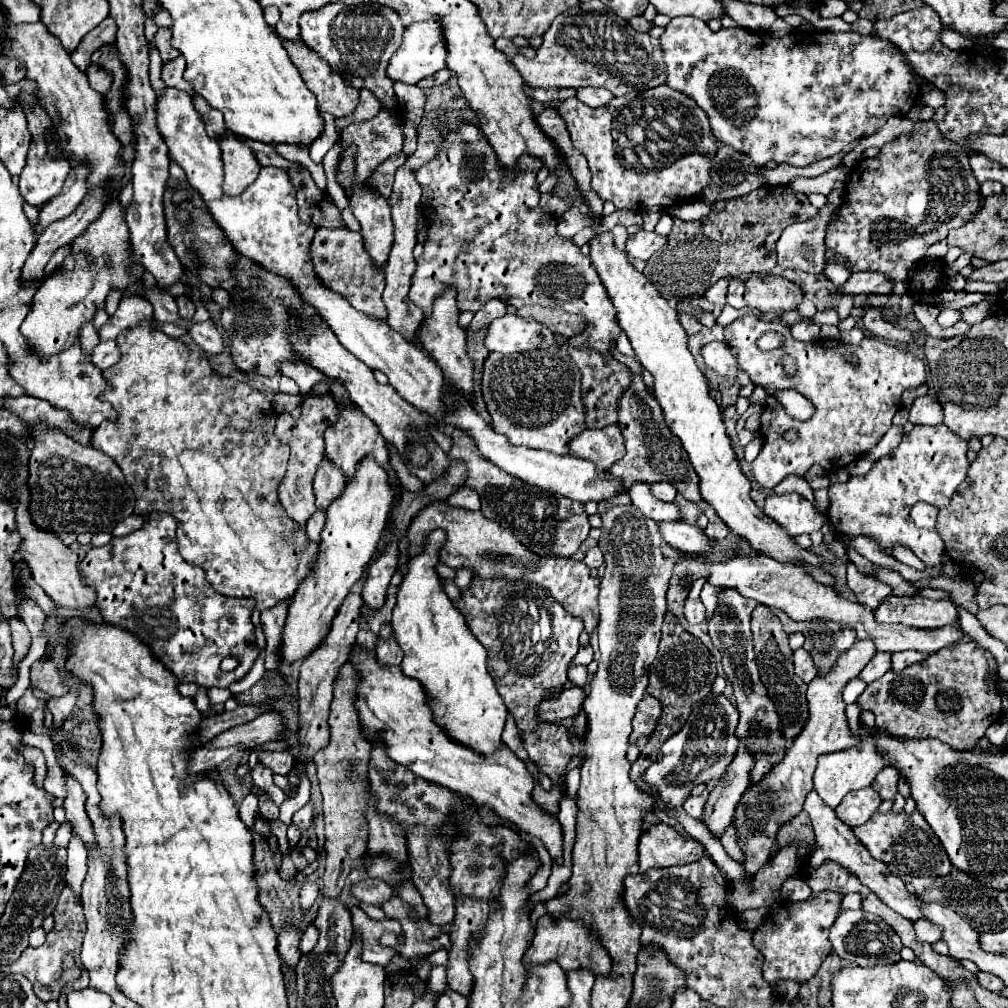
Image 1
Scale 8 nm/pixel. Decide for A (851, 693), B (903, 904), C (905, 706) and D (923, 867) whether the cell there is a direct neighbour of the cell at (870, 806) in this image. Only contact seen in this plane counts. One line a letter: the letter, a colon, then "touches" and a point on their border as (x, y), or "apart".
A: apart
B: touches (841, 819)
C: apart
D: touches (865, 823)

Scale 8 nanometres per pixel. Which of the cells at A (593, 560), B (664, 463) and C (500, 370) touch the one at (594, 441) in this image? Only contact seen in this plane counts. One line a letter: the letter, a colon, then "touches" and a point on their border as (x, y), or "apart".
A: apart
B: touches (624, 445)
C: touches (573, 440)

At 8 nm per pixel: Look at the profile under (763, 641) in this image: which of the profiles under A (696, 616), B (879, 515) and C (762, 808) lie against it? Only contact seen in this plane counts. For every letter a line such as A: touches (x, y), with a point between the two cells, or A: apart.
A: apart
B: apart
C: touches (806, 720)

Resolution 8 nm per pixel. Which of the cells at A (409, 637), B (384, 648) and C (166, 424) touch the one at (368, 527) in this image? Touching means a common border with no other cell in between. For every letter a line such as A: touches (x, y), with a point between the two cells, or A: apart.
A: apart
B: apart
C: touches (307, 575)

